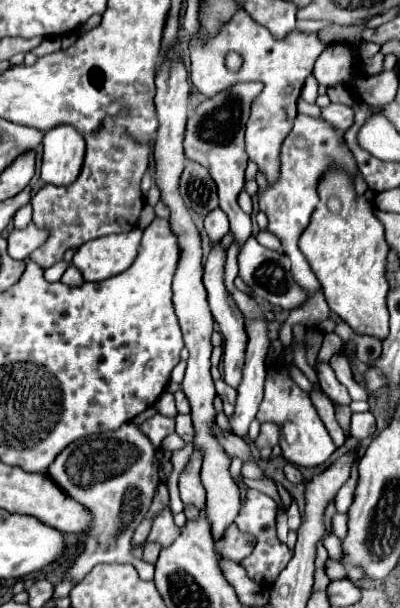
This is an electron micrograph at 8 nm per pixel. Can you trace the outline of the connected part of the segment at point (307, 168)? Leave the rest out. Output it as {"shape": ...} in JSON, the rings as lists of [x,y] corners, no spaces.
{"shape":[[[298,115],[294,121],[292,131],[282,143],[280,149],[280,177],[274,183],[268,183],[266,189],[258,191],[258,205],[260,211],[268,215],[268,231],[274,233],[284,247],[284,253],[292,261],[292,275],[304,289],[308,289],[308,295],[320,289],[320,283],[316,275],[312,273],[306,257],[298,249],[298,237],[308,227],[312,211],[316,209],[316,197],[318,197],[318,183],[328,171],[346,171],[350,177],[356,175],[356,161],[344,141],[344,135],[336,131],[334,125],[324,121],[322,117],[310,117],[310,115]]]}

